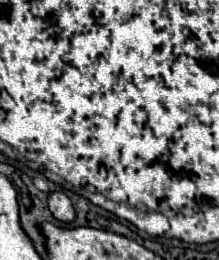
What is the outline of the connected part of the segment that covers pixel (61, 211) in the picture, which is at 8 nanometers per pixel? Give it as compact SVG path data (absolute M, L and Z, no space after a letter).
M53 191L49 195L49 211L53 213L53 217L61 223L71 223L75 217L71 199L63 193L63 191Z

